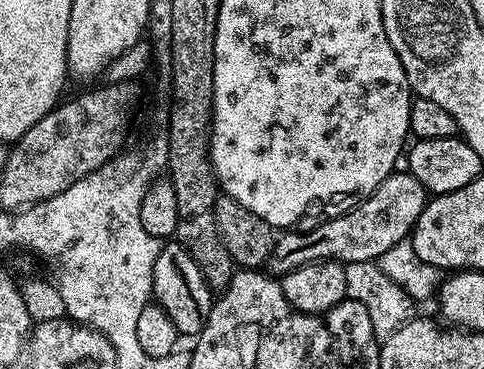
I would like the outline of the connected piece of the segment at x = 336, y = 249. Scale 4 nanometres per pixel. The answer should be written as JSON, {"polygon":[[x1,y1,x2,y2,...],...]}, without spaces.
{"polygon":[[397,169,384,178,374,194,355,207,336,213,340,215,318,224,313,231,308,231,305,235,281,234,272,247,272,256,266,264,267,270,273,276,283,277,304,263,379,261,386,249,394,249,394,245,405,242,411,236,412,228,416,226,429,198,430,192,424,188,422,181,418,181,418,177,406,169]]}

